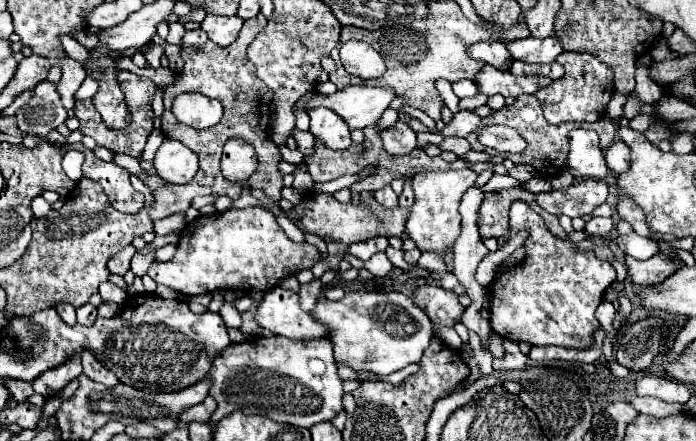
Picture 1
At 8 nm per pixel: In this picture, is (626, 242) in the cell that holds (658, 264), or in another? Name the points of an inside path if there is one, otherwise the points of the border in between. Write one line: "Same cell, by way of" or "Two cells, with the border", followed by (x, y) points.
Two cells, with the border (627, 255), (630, 255), (635, 259), (645, 260), (651, 258), (653, 255), (660, 254)

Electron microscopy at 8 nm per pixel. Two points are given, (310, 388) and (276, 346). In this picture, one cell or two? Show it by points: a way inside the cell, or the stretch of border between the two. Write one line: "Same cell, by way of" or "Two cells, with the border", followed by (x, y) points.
Same cell, by way of (291, 368)

